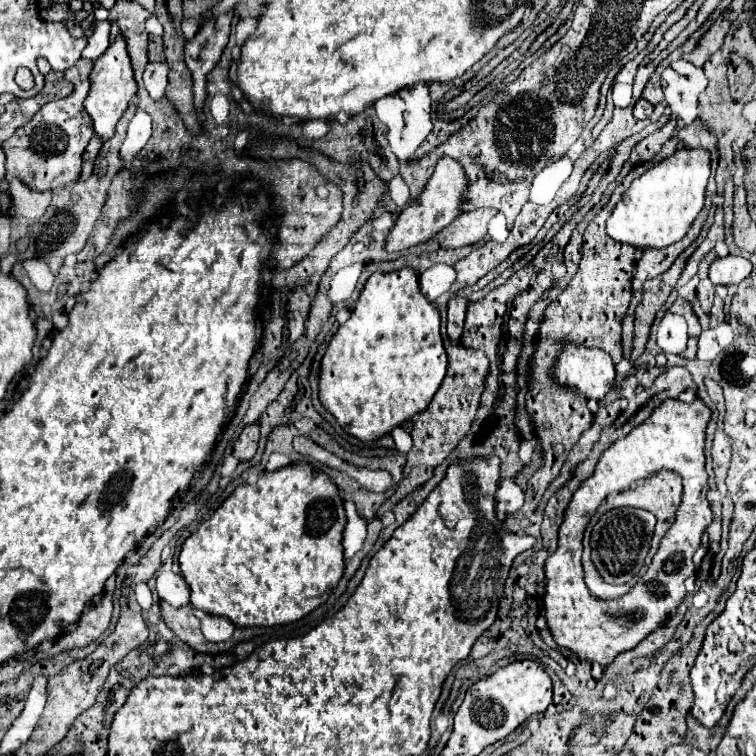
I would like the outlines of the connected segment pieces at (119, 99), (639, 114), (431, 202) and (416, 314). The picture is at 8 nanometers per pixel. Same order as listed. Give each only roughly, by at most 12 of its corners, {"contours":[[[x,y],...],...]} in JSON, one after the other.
{"contours":[[[126,42],[94,62],[84,110],[102,142],[136,96]],[[640,98],[634,106],[638,120],[650,118],[654,106],[646,98]],[[452,158],[400,212],[386,250],[424,244],[460,214],[468,180]],[[412,268],[372,274],[320,362],[320,402],[362,442],[446,376]]]}

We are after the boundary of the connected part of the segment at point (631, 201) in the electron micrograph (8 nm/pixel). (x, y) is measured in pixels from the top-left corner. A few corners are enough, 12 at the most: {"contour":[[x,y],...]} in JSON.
{"contour":[[680,148],[636,178],[606,220],[612,240],[684,238],[710,178],[706,150]]}

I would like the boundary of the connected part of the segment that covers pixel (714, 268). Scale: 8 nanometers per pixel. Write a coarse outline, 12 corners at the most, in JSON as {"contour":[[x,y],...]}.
{"contour":[[742,256],[716,258],[712,284],[740,284],[752,272]]}

